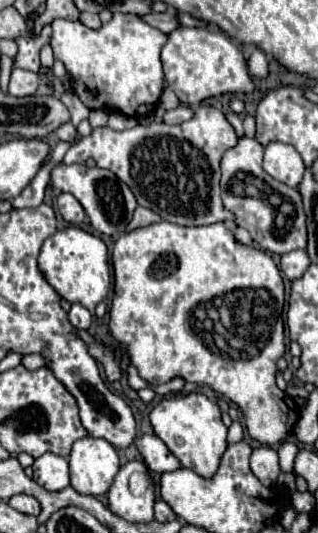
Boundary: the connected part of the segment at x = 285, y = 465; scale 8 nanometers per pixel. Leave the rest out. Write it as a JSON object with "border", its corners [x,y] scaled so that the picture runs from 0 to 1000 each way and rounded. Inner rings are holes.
{"border":[[[912,827],[881,831],[881,839],[874,839],[874,857],[881,857],[881,880],[887,880],[893,887],[918,887],[918,884],[925,884],[925,861],[931,861],[937,846],[943,846],[937,835],[925,835],[925,831],[912,831]]]}

